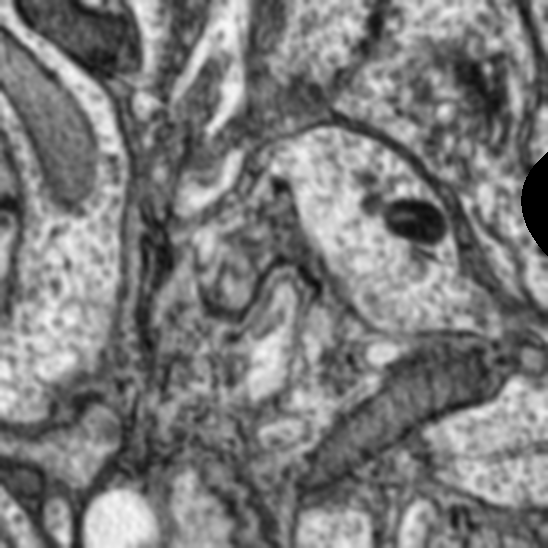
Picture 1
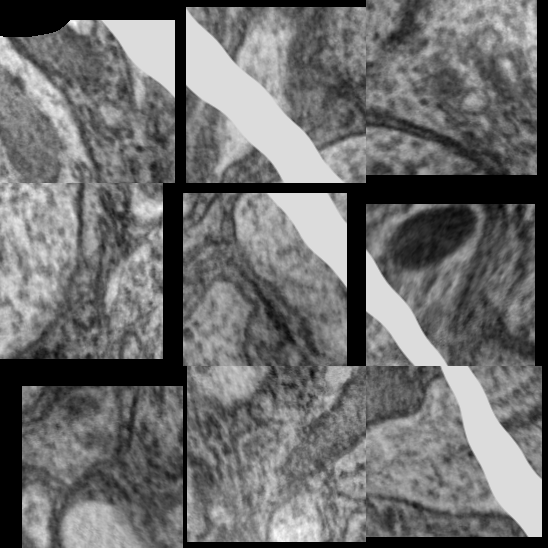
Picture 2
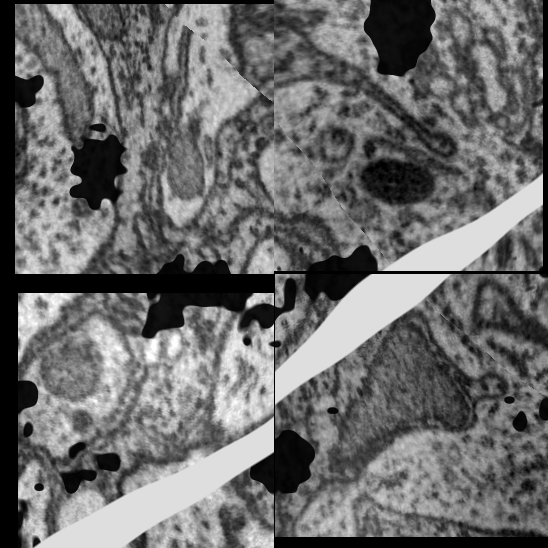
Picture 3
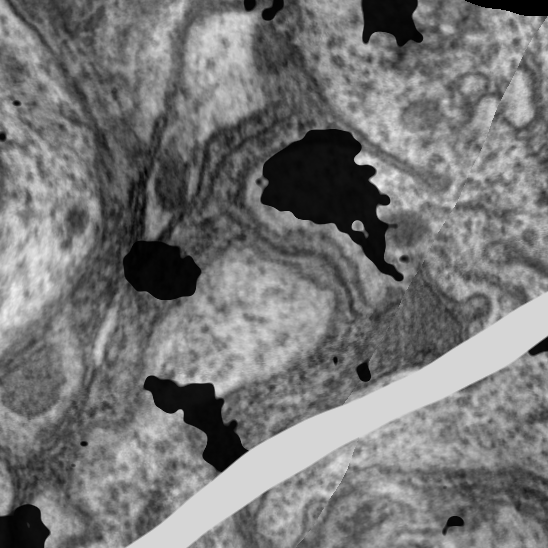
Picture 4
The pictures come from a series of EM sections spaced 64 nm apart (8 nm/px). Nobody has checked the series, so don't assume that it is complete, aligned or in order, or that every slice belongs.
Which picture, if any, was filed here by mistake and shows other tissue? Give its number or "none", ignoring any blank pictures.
none

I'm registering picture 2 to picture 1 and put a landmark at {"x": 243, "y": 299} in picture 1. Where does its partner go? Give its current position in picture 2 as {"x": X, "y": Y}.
{"x": 190, "y": 299}

